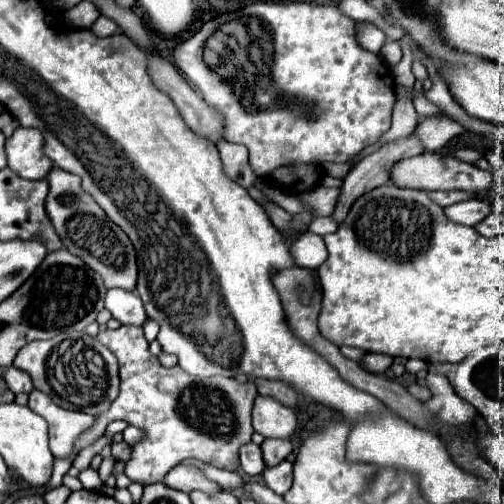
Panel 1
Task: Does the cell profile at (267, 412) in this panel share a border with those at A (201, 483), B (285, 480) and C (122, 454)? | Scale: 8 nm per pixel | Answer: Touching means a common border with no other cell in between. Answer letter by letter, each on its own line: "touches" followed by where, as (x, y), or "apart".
A: apart
B: apart
C: apart

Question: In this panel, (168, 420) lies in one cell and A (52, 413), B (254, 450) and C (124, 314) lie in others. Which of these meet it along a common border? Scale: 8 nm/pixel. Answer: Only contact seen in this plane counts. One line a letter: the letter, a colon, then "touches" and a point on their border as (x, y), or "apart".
A: touches (86, 431)
B: touches (238, 451)
C: touches (132, 325)

